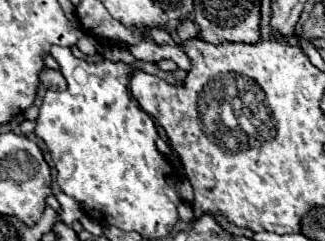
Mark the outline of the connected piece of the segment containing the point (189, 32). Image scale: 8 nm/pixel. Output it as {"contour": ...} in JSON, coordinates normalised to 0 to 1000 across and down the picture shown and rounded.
{"contour":[[[582,75],[557,91],[557,108],[551,108],[551,158],[557,158],[557,174],[606,158],[606,116],[600,116],[600,100]]]}

